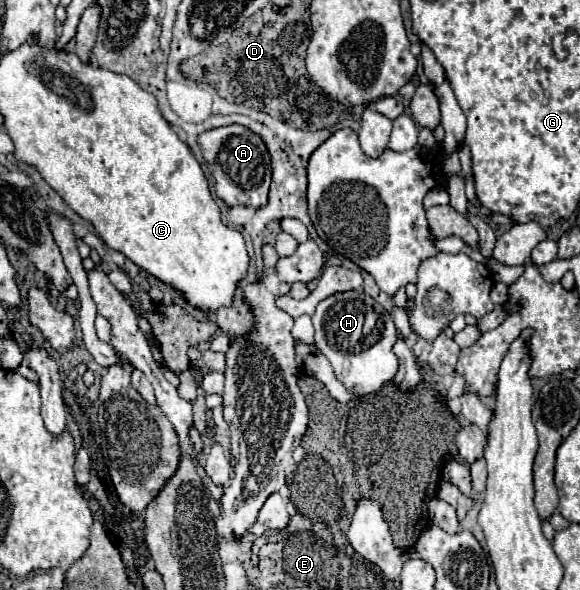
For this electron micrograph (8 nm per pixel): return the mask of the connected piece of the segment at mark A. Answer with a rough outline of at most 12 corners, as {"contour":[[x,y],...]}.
{"contour":[[240,124],[198,136],[228,206],[268,200],[270,156]]}

